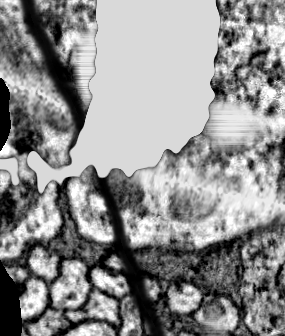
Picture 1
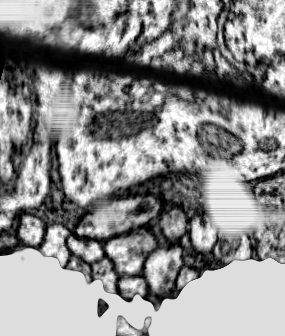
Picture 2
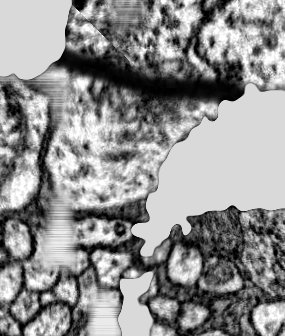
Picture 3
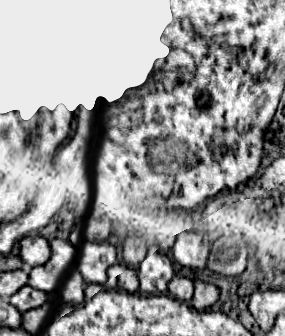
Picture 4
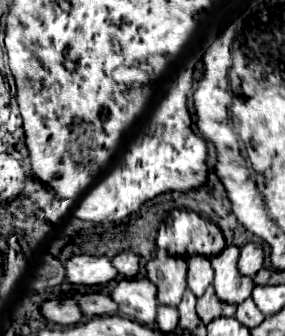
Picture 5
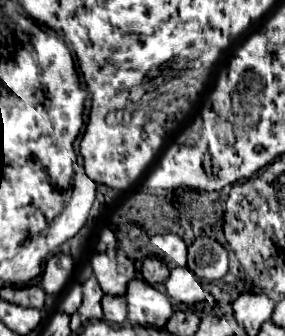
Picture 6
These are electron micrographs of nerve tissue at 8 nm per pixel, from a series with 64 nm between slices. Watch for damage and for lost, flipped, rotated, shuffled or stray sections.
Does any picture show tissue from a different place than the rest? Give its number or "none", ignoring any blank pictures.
none

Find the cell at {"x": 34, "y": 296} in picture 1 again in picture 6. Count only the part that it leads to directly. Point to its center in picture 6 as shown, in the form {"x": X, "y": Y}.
{"x": 21, "y": 321}

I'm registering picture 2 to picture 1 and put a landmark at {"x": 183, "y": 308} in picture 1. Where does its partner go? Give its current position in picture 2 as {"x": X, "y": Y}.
{"x": 203, "y": 244}

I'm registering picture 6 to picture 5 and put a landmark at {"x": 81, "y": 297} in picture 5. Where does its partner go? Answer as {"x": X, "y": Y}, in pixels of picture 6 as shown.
{"x": 194, "y": 318}

